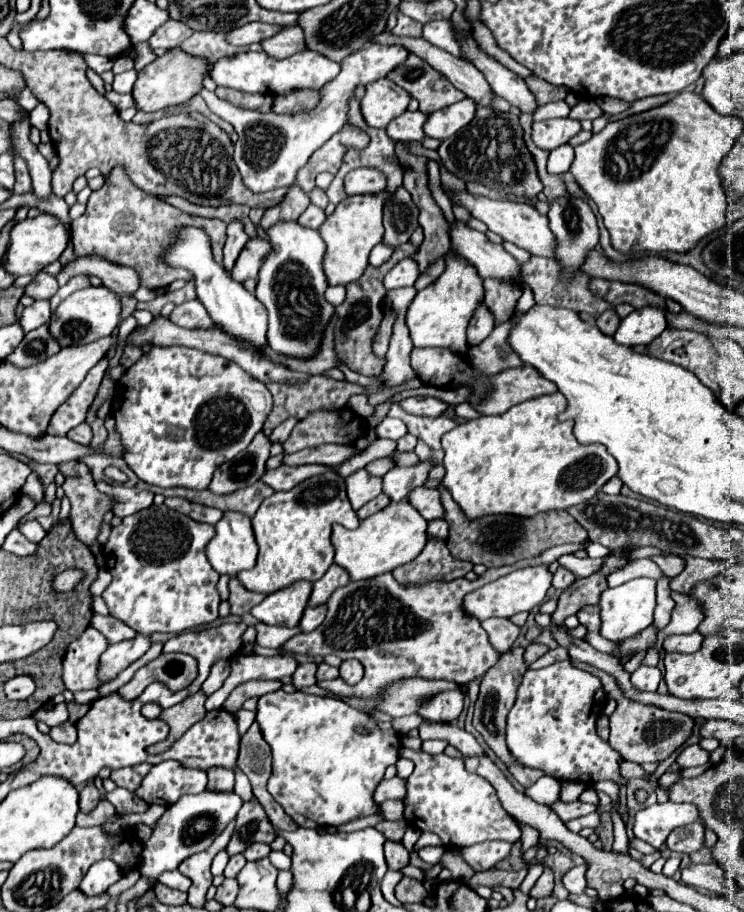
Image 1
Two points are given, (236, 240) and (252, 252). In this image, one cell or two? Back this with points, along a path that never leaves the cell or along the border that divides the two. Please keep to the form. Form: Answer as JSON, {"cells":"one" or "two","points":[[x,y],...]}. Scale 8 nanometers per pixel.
{"cells":"two","points":[[230,270],[234,267],[234,264],[236,263],[236,260],[238,259],[238,256],[240,255],[242,248],[244,248],[249,238]]}

